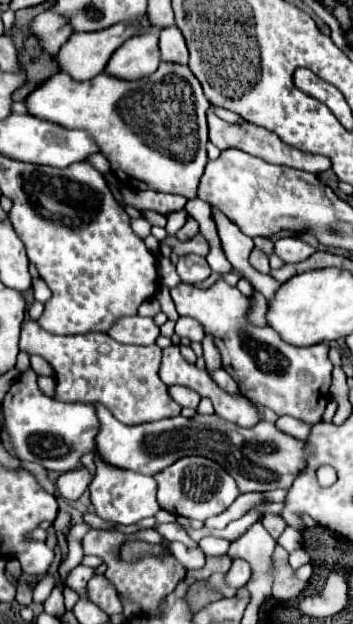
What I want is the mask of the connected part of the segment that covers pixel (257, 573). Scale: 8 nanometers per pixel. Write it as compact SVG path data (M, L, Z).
M258 520L250 526L250 530L230 544L230 558L244 558L252 566L252 578L248 582L248 590L252 596L268 596L270 594L270 556L276 546L276 540L268 534L264 524Z

